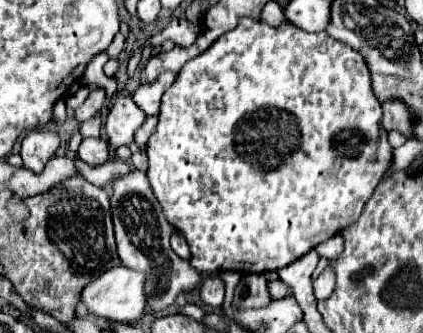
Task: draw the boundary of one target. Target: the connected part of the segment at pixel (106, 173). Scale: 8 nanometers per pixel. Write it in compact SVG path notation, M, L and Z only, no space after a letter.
M76 159L75 165L79 174L87 177L90 183L94 183L94 185L98 185L98 187L106 187L114 177L126 175L128 169L130 169L130 167L128 167L126 163L122 163L122 161L108 161L108 163L100 165L100 167L91 167L82 160Z

